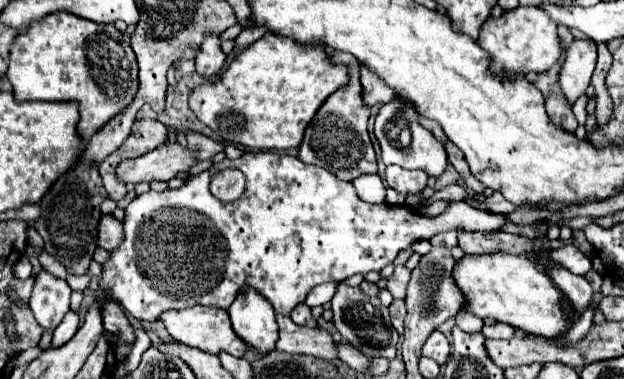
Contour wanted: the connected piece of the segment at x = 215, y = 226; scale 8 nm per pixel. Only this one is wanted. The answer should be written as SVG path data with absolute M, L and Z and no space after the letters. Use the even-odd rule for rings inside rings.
M247 152L245 156L237 158L237 160L223 160L221 164L213 164L211 170L205 170L197 176L191 176L181 188L167 188L165 192L145 192L145 194L139 194L135 196L135 200L125 208L125 222L123 222L123 230L125 230L125 240L121 244L121 248L113 250L111 252L111 258L107 264L103 264L103 274L101 274L101 280L99 280L99 286L107 292L107 298L119 302L131 316L135 318L141 318L145 322L153 322L153 320L159 320L159 316L165 312L165 310L171 310L171 308L187 308L187 306L195 306L195 304L205 304L205 306L215 306L215 308L229 308L229 304L235 300L237 292L243 290L243 286L251 286L255 288L259 294L263 294L275 308L275 312L279 314L289 314L297 304L305 302L307 294L311 288L315 288L317 284L323 284L323 282L339 282L339 280L347 280L349 276L353 274L367 274L371 270L381 270L385 268L387 264L391 264L397 254L405 248L409 248L415 240L429 240L433 234L437 232L445 232L445 230L457 230L457 228L463 228L463 230L469 230L469 232L475 232L475 230L481 230L481 232L491 232L491 230L501 230L505 224L509 224L511 220L505 216L505 214L495 214L495 212L487 212L487 210L479 210L479 208L473 208L469 206L467 202L453 202L441 216L435 216L435 218L429 218L429 216L421 216L417 214L415 210L411 210L409 206L391 206L391 204L367 204L363 200L357 198L355 194L355 188L351 186L351 182L343 182L343 180L337 180L337 176L333 176L331 172L327 172L325 168L321 166L313 166L313 164L305 164L301 162L297 156L289 156L289 154L277 154L277 152ZM223 168L239 168L245 176L247 176L247 190L245 194L231 202L231 204L225 204L225 202L219 202L217 198L211 196L209 192L209 182L211 182L211 176L217 174L219 170Z

